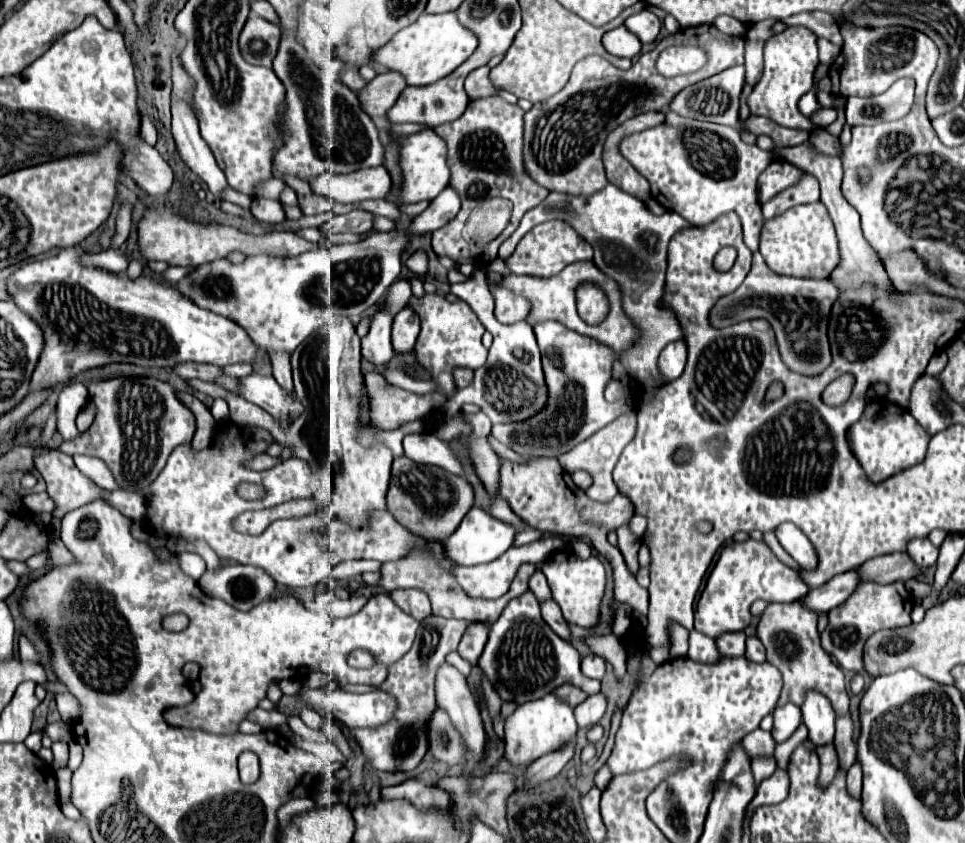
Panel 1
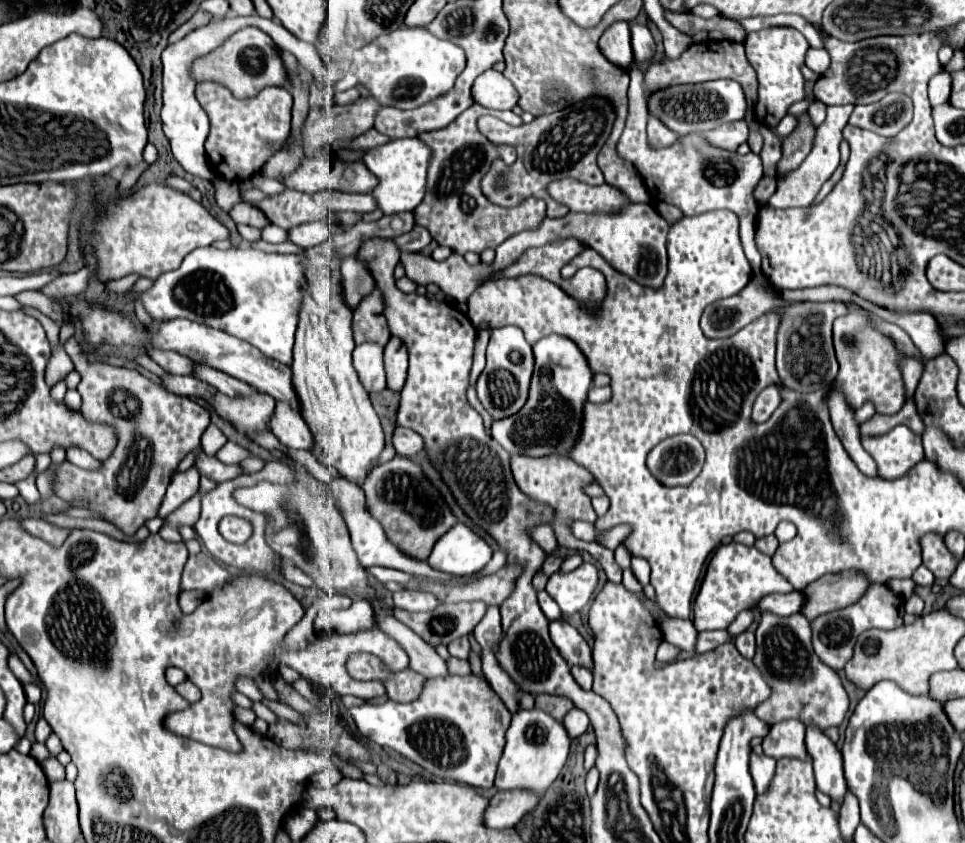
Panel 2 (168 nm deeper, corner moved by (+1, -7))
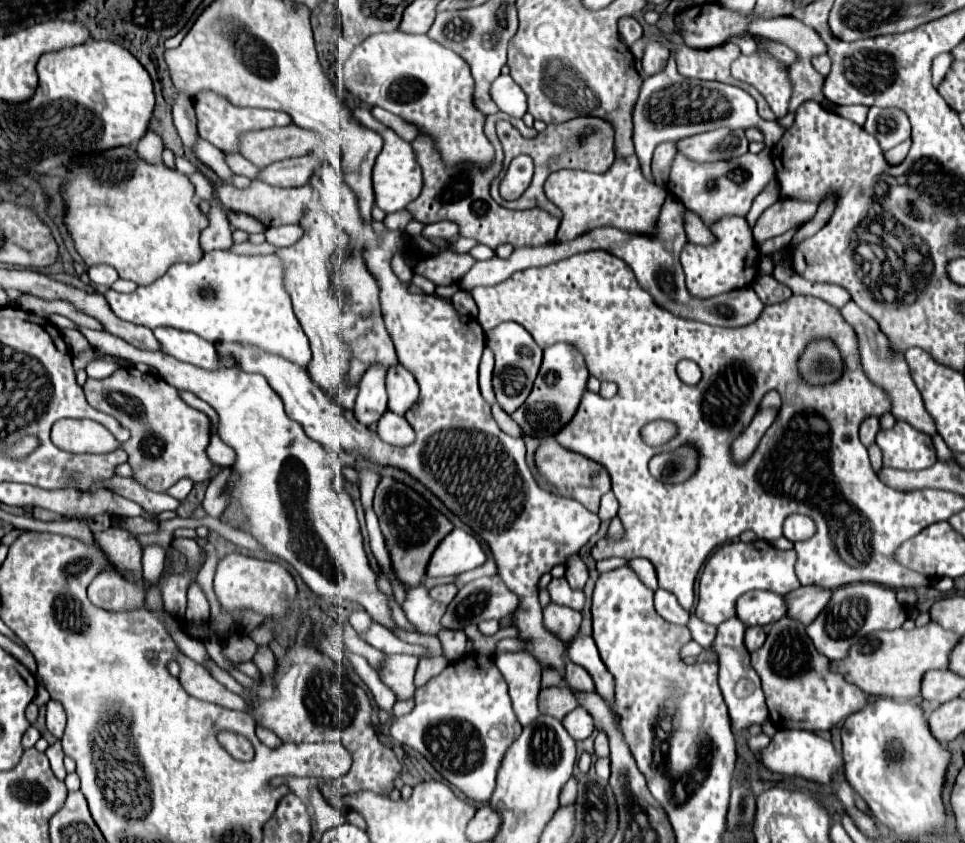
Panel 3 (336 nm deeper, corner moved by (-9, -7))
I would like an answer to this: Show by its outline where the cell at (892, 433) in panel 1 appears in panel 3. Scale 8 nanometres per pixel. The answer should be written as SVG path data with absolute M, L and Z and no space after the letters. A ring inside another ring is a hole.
M898 421L888 431L880 431L876 443L884 453L884 467L920 471L936 463L932 437L906 421Z

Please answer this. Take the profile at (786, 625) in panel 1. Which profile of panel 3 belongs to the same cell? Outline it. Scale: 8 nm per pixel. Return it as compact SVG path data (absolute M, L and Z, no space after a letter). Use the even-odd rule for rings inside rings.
M782 617L772 623L766 643L752 653L752 667L762 679L770 721L776 727L830 731L866 705L866 695L856 685L846 683L840 673L832 671L830 661L818 653L806 635L806 627L798 619Z

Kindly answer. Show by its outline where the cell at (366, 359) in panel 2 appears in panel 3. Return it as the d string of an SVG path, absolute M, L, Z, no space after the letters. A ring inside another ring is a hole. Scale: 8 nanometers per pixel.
M370 365L360 379L360 393L356 399L354 415L362 425L378 421L386 413L386 369L380 365Z

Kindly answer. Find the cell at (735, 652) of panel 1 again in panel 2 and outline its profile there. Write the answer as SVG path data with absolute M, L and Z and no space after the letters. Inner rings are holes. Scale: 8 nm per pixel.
M702 631L698 633L698 639L696 639L696 653L712 651L718 645L728 641L730 641L730 635L726 635L726 631Z

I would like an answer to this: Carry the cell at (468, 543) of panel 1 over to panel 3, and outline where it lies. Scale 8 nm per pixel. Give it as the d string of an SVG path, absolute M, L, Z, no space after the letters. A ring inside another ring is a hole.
M454 529L442 539L438 549L434 551L426 575L454 577L464 571L476 569L484 563L486 563L486 553L482 549L482 543L464 529Z

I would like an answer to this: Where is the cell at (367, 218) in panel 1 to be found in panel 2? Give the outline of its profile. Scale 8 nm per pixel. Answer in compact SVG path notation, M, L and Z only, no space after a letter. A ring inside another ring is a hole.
M322 221L304 223L304 225L292 227L288 231L288 241L306 249L306 247L314 247L316 243L322 243L334 231L338 231L338 225L330 225L328 221L326 223L322 223Z

